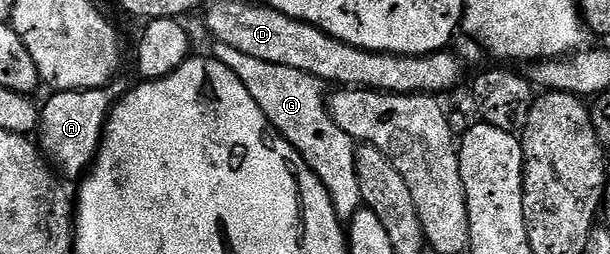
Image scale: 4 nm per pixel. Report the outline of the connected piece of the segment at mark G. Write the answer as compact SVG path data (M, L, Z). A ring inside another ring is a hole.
M217 43L214 48L214 51L211 51L212 58L227 65L227 69L231 69L231 73L235 73L239 81L243 81L247 93L255 97L255 105L263 109L269 124L301 154L305 164L315 173L315 177L319 177L319 181L331 197L333 208L339 218L342 221L352 220L363 207L359 193L359 177L355 173L355 153L358 144L347 133L343 133L343 129L339 129L339 125L335 125L335 121L329 115L326 84L311 73L303 73L303 69L291 69L288 65L271 65L271 61L259 61L259 57L247 57L247 53L239 53L239 49L231 49L231 45Z

